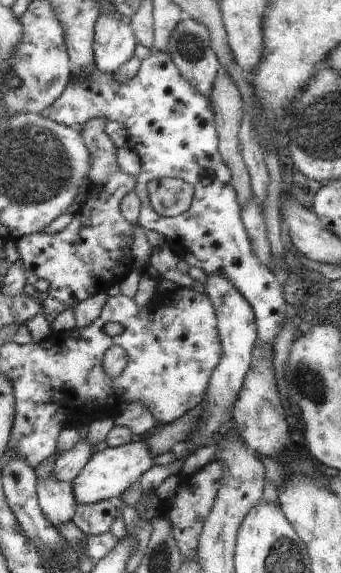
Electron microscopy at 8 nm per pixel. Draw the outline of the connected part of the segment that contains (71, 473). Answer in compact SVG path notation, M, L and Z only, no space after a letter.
M81 439L78 444L67 453L64 452L57 459L54 474L62 482L73 483L95 455L94 444L88 439Z

